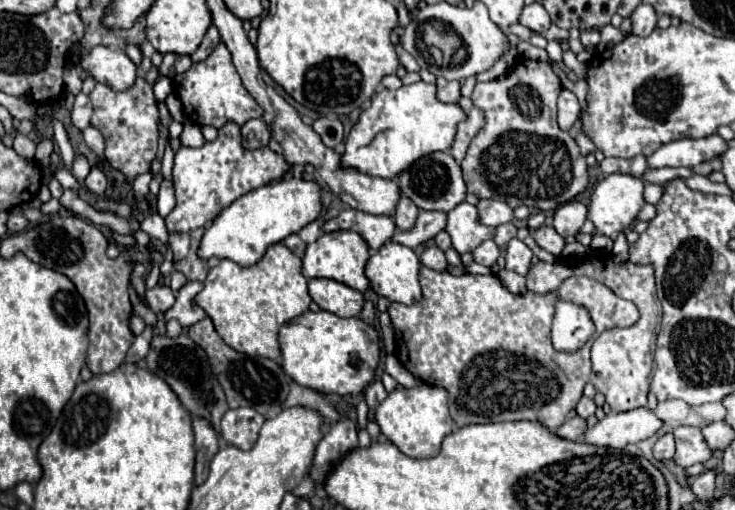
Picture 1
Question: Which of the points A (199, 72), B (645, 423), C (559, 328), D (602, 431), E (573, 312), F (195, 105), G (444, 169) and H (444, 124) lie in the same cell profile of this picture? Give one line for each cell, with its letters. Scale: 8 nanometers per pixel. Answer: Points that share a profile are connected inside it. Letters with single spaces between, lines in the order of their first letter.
A F
B D
C E
G
H

